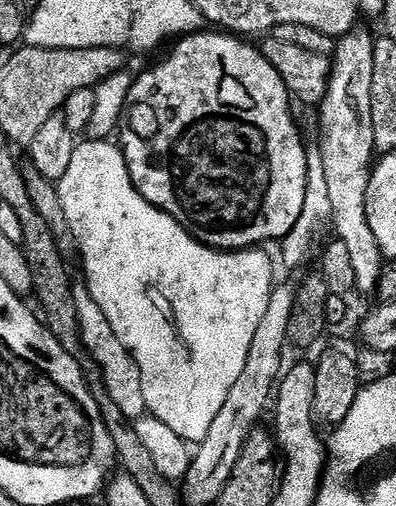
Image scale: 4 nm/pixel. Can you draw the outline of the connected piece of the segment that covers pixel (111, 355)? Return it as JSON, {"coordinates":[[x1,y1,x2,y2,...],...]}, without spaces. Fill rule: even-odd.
{"coordinates":[[77,287,75,294,80,337,85,348,92,353,94,362,98,362,98,366,102,370,110,398,114,398,118,410,122,410,122,414,126,414,128,420,135,422,142,419,148,412,148,407,146,398,142,394,142,370,138,370,138,362,130,354,130,350,126,350,126,346,122,346,118,334,114,334,114,326,110,326,106,314,102,314,102,306,98,306,98,302,94,302,87,287]]}

